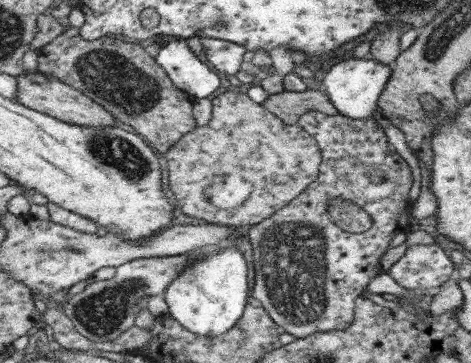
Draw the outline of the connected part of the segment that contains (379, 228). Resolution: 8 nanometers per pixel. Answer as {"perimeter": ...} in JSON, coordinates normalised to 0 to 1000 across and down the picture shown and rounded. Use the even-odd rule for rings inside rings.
{"perimeter":[[[658,303],[635,325],[633,339],[671,377],[684,416],[679,488],[609,570],[554,617],[533,623],[527,647],[544,760],[533,815],[558,840],[601,912],[641,934],[679,915],[728,912],[747,895],[758,871],[756,824],[773,813],[773,793],[781,793],[781,777],[794,760],[815,760],[815,705],[832,694],[841,650],[866,634],[862,590],[877,562],[868,562],[864,548],[875,540],[883,485],[875,485],[875,452],[866,452],[866,441],[858,441],[858,430],[824,394],[813,353],[798,358],[792,325],[752,331],[722,314],[701,320]],[[707,545],[747,551],[779,581],[792,603],[788,628],[769,642],[743,642],[722,628],[696,581],[699,551]]]}

